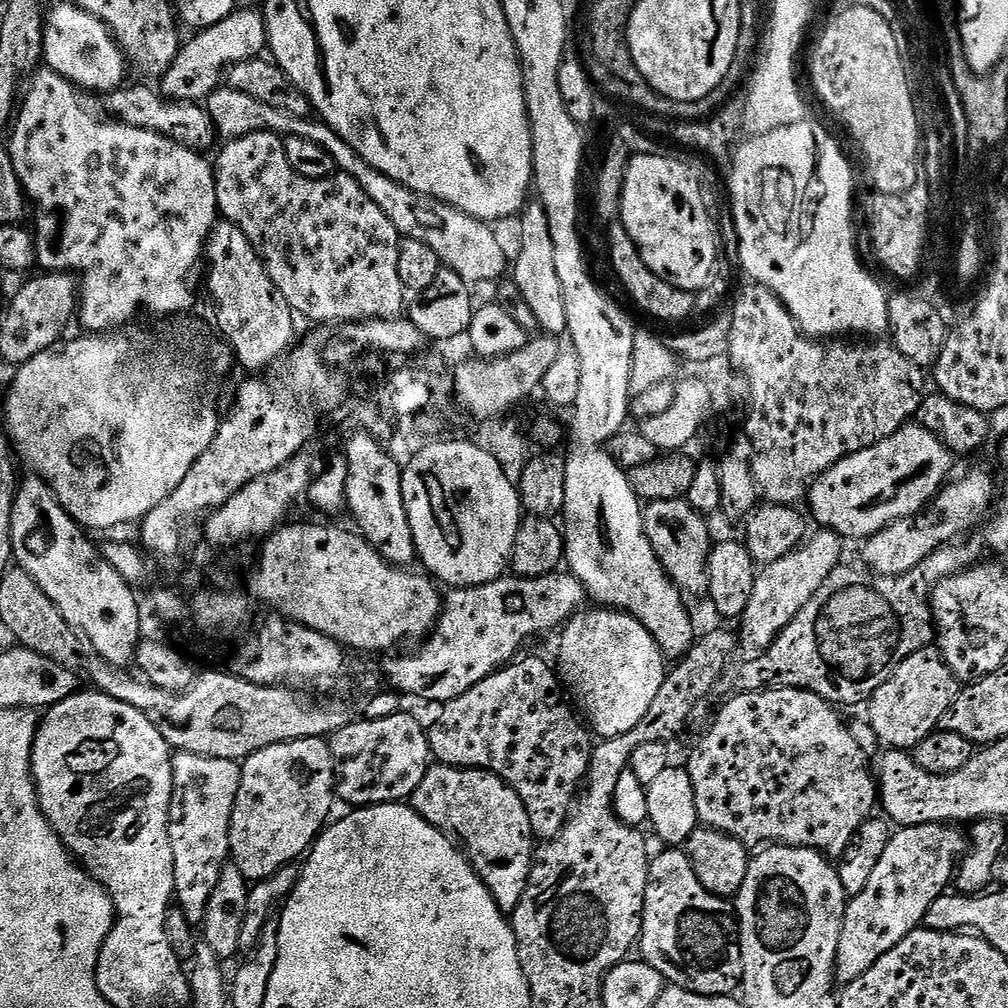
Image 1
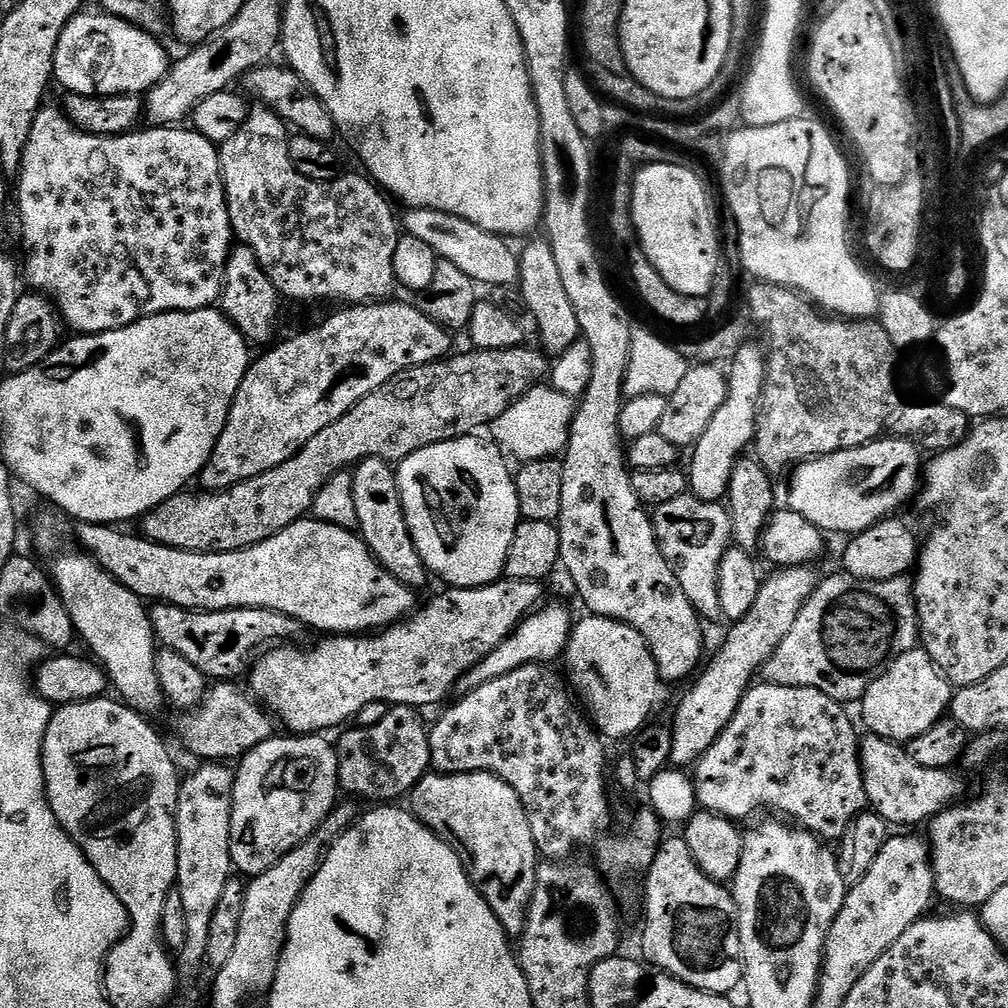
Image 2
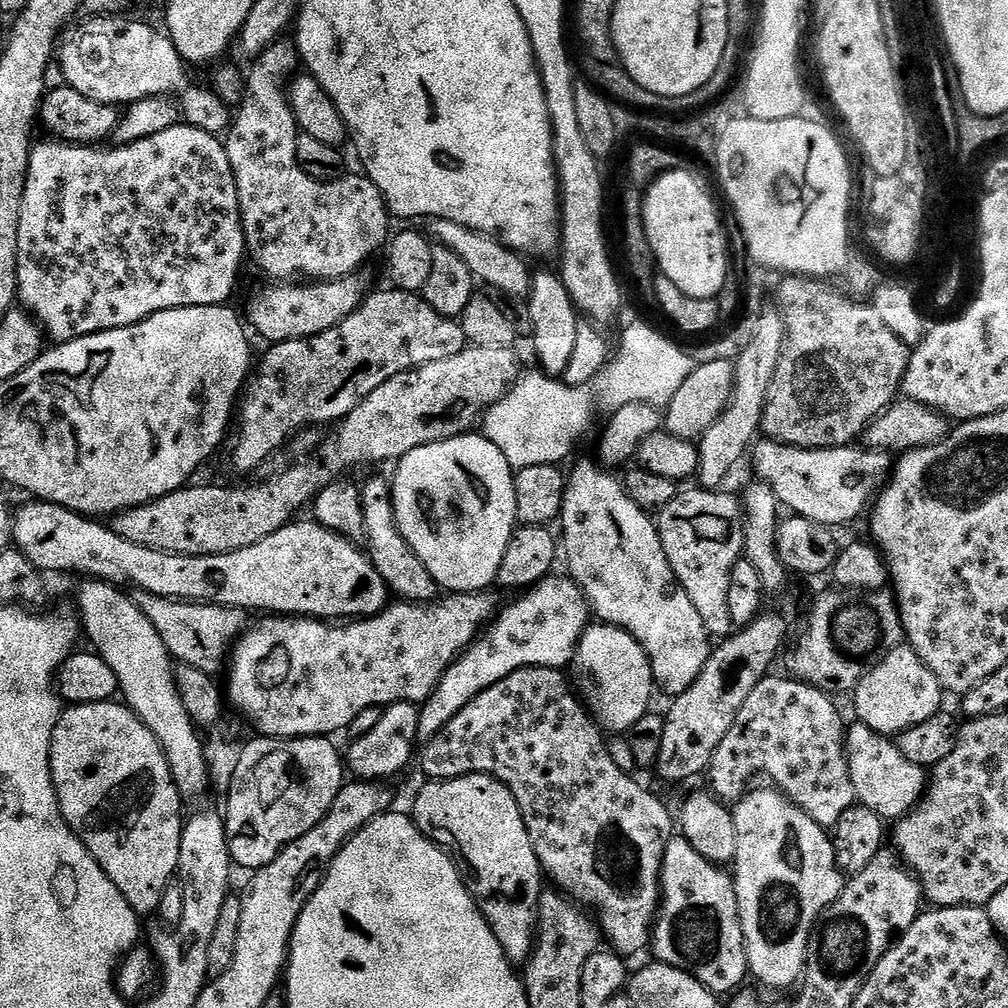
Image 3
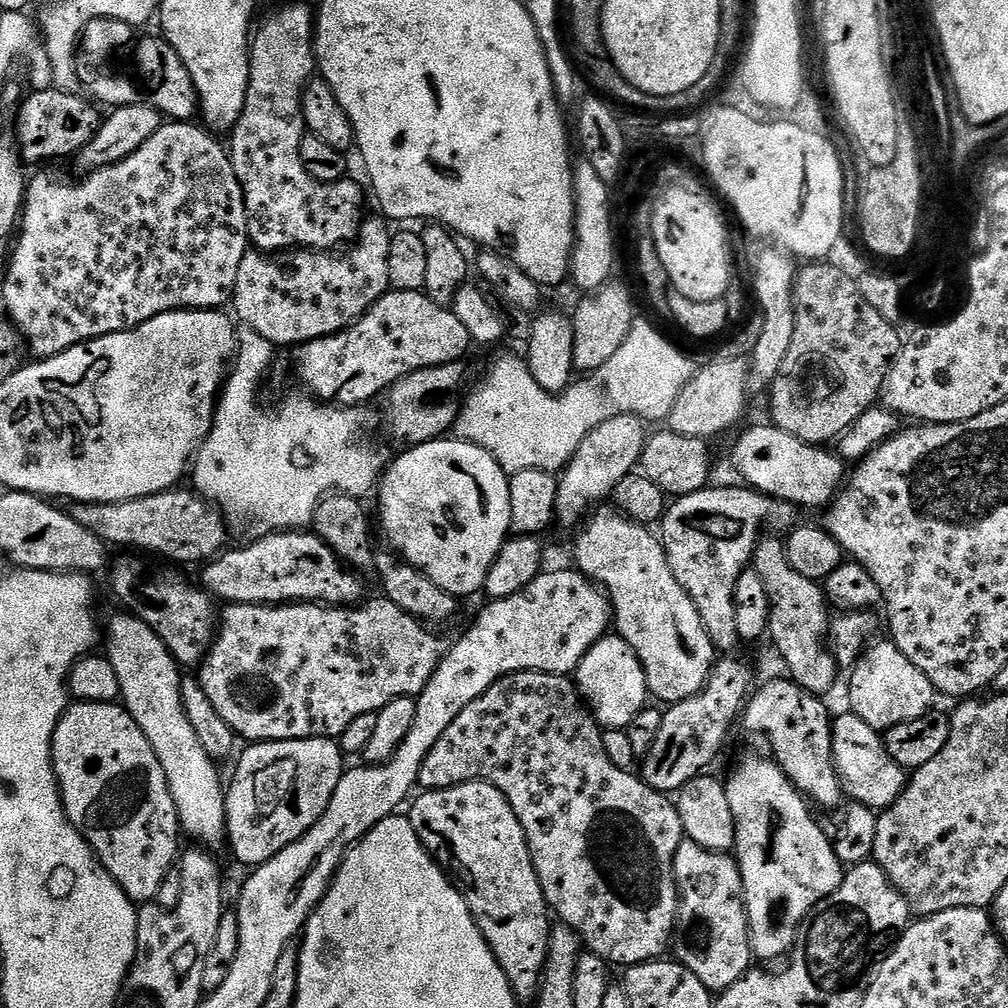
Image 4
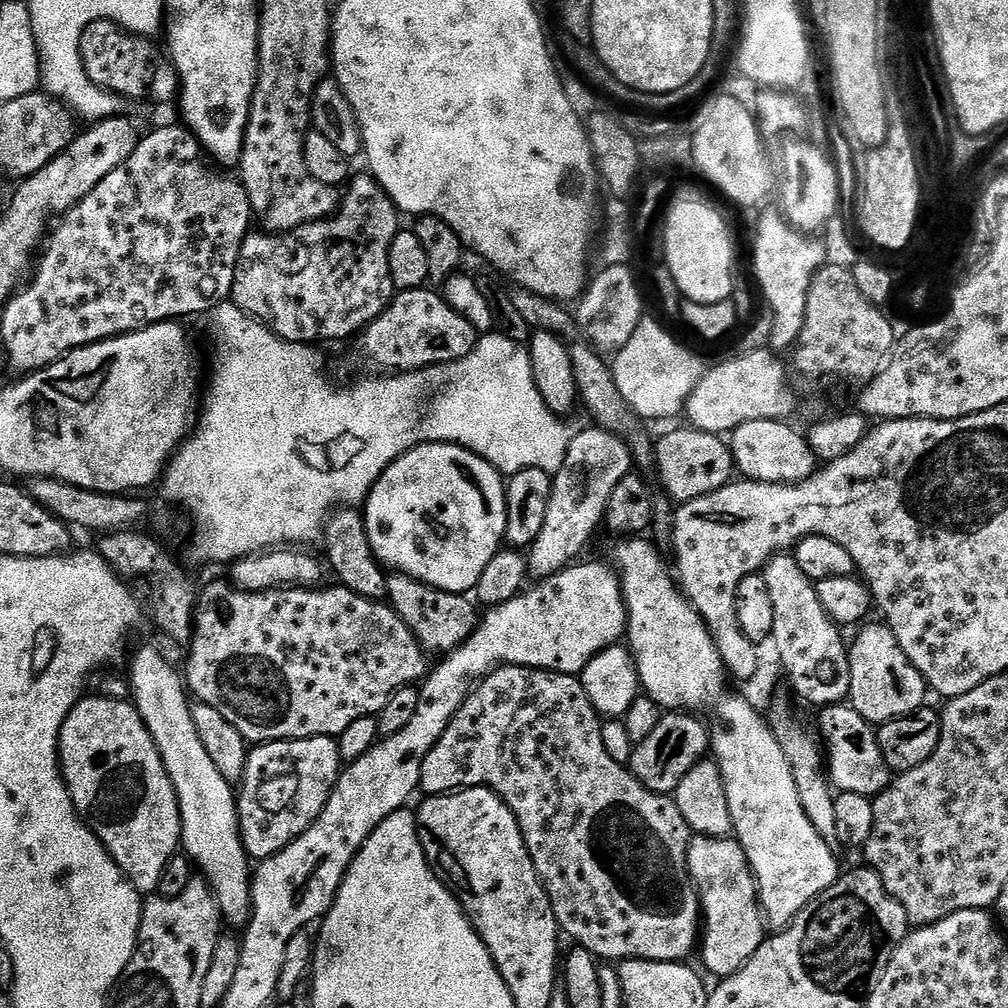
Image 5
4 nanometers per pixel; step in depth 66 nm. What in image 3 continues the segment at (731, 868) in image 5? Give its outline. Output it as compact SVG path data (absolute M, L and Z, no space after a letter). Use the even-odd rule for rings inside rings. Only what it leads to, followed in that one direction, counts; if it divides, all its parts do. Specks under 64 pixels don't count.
M679 834L673 835L672 840L666 846L666 854L662 858L662 870L660 871L660 891L662 893L662 899L658 909L658 915L656 922L652 930L652 939L650 941L651 951L656 951L655 959L662 964L669 964L674 966L678 970L682 970L686 974L693 976L702 986L706 986L711 992L717 994L732 994L741 987L740 984L745 979L749 979L750 973L748 971L748 959L744 953L744 935L742 934L742 922L740 921L740 911L738 910L738 898L736 897L736 886L731 875L728 876L723 867L711 864L710 861L702 858L694 846L690 846L690 842L686 842L686 838Z

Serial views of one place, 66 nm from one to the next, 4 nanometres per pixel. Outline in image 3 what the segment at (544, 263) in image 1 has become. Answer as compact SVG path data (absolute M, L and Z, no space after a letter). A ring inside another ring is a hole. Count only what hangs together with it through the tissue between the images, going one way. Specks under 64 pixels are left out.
M533 271L531 275L532 287L529 288L526 297L532 319L530 343L532 343L533 350L536 351L537 362L541 364L537 365L547 375L558 378L563 375L566 366L570 364L571 355L574 354L574 348L577 345L578 326L582 320L563 280L555 271Z

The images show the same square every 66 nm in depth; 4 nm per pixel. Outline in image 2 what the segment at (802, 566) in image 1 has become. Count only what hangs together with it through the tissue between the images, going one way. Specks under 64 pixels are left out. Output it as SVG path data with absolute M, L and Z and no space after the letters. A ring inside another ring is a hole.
M812 566L802 568L781 568L773 571L773 576L761 583L758 598L750 611L735 621L724 640L724 645L716 652L716 657L708 664L699 680L684 696L684 701L676 708L676 717L670 721L672 730L672 764L677 769L691 769L714 746L718 734L726 730L730 718L738 710L742 698L753 683L752 675L759 673L764 663L782 646L782 638L794 630L794 618L802 606L812 597L818 583L817 569Z

